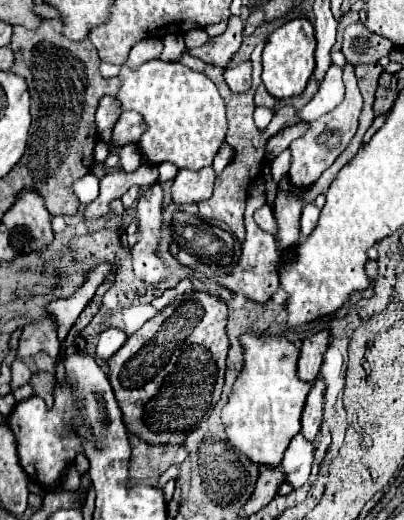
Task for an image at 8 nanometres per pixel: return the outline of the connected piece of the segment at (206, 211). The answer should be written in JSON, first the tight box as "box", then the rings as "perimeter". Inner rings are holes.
{"box":[178,50,296,242],"perimeter":[[[188,50],[182,54],[182,58],[180,58],[178,62],[184,64],[184,66],[188,66],[190,70],[196,70],[196,72],[206,74],[206,76],[212,78],[212,82],[216,84],[220,96],[222,96],[224,102],[226,102],[226,118],[228,118],[226,142],[228,142],[228,144],[234,148],[234,152],[236,152],[236,154],[234,154],[234,160],[222,170],[222,174],[216,176],[216,184],[214,184],[212,196],[210,196],[208,200],[204,200],[204,202],[198,204],[198,214],[200,214],[202,218],[218,218],[218,220],[226,222],[226,224],[230,226],[232,234],[238,238],[238,242],[242,242],[242,240],[244,240],[244,204],[246,204],[246,194],[248,194],[248,188],[254,184],[252,180],[256,180],[258,170],[262,170],[266,140],[268,140],[270,136],[274,136],[276,132],[280,132],[282,128],[286,128],[286,122],[292,120],[292,118],[296,116],[296,110],[290,108],[290,106],[278,110],[278,112],[274,114],[270,126],[268,126],[266,130],[258,130],[258,128],[254,126],[254,118],[252,118],[252,114],[254,114],[254,100],[250,98],[250,92],[246,92],[246,94],[234,94],[234,92],[226,86],[226,82],[224,82],[224,78],[222,78],[222,72],[224,72],[224,70],[218,70],[216,66],[206,66],[202,60],[190,56]]]}

